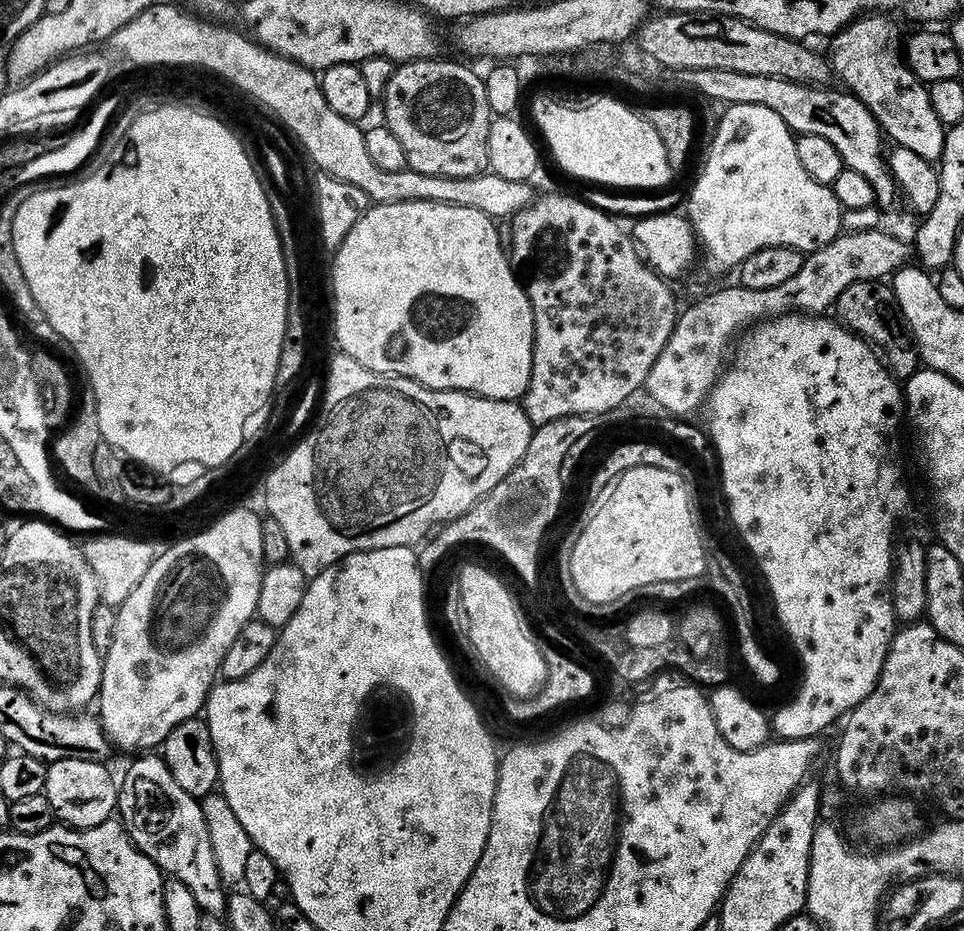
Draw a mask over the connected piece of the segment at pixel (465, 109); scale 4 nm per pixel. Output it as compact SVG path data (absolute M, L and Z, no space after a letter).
M443 58L413 60L395 69L382 96L388 128L397 140L394 141L407 167L413 168L418 174L430 174L434 178L474 178L489 171L488 139L494 113L489 85L480 81L478 73L471 72L464 64L447 64Z

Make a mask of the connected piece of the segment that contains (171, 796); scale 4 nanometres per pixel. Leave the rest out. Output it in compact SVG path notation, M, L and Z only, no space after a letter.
M144 754L128 768L118 788L118 816L128 837L146 858L153 860L165 877L184 883L202 906L227 905L229 893L214 860L211 834L201 801L186 794L170 774L168 763L156 754Z

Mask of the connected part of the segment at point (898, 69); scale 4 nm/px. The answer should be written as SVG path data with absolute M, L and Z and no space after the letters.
M874 14L853 21L831 37L826 56L832 67L835 77L844 82L843 87L859 98L866 106L875 120L880 124L881 131L891 140L893 145L906 150L911 150L920 158L924 158L932 163L939 163L942 150L945 149L946 126L938 118L934 111L928 89L923 81L913 74L905 59L901 56L902 44L898 38L897 28L888 20L887 17Z

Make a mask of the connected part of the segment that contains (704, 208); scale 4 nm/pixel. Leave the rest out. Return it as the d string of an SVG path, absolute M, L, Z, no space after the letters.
M734 104L725 112L728 113L721 118L720 125L716 128L716 137L712 140L708 161L705 162L704 169L701 170L700 177L697 178L696 185L692 188L692 201L688 204L688 212L686 211L686 219L691 224L693 232L696 233L699 251L702 253L703 259L704 256L708 259L709 270L714 275L720 276L723 274L724 268L739 269L740 265L746 262L746 258L750 258L750 254L758 254L758 250L770 250L774 246L786 246L805 254L811 254L830 246L830 242L834 242L842 234L846 213L836 201L836 195L832 193L829 185L814 182L814 178L810 178L810 174L806 174L806 166L802 166L801 160L798 159L797 137L786 126L786 122L782 122L782 118L778 118L778 114L774 114L774 110L766 110L766 106Z

